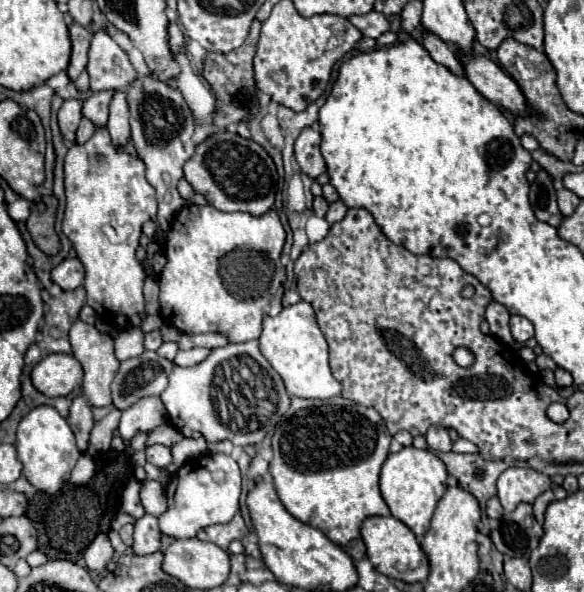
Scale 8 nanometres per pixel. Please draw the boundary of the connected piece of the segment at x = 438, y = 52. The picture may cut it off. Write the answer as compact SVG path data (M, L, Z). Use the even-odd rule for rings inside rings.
M422 35L424 37L424 41L422 41L422 45L424 45L424 49L430 53L430 57L436 61L436 63L440 63L440 65L444 65L448 71L452 71L454 75L460 75L460 77L464 77L464 65L462 65L462 61L456 57L456 53L446 45L446 43L442 43L440 39L434 39L434 35Z

